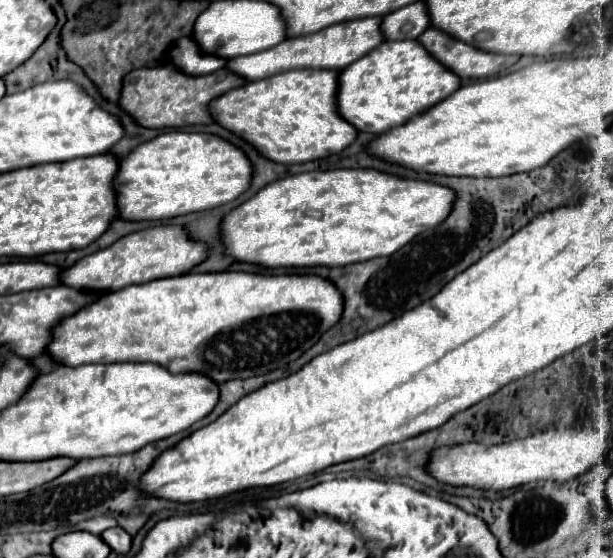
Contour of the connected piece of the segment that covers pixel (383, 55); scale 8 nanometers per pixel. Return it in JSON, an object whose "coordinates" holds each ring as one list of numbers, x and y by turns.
{"coordinates":[[417,40,383,42,339,72,337,110,355,130,383,134,445,100,459,86,461,80,433,56,427,56,427,50]]}

